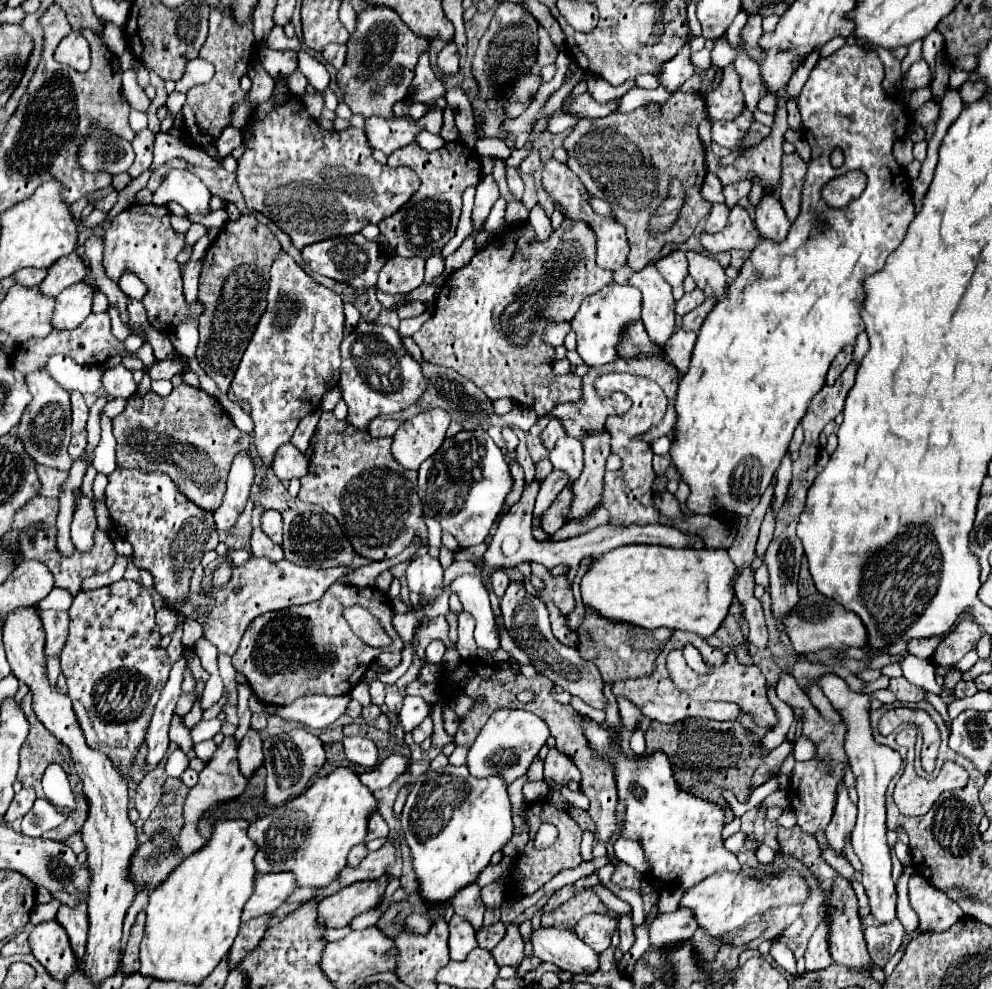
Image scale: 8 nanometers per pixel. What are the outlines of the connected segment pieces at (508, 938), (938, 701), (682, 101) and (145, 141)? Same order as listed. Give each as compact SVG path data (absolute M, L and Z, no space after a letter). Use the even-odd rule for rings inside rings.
M501 917L501 921L507 923L507 935L503 937L503 941L491 951L495 963L499 967L509 965L509 967L519 967L521 959L523 959L523 939L519 935L519 927L515 927L511 923L511 917Z
M927 692L926 697L927 697L927 702L929 702L942 716L948 728L948 731L950 732L950 726L952 720L948 716L947 705L942 701L942 699L937 694Z
M677 91L661 103L659 117L649 117L645 107L639 107L631 113L613 113L605 119L589 119L587 123L577 123L563 141L567 167L579 175L593 197L611 203L615 219L627 229L627 241L631 245L627 267L633 271L643 269L653 261L665 243L685 243L697 223L711 211L711 203L699 193L707 175L705 149L697 136L704 109L699 94ZM671 177L677 177L685 187L687 199L683 213L671 231L663 233L663 237L647 237L647 217L651 217L667 197Z
M143 129L135 135L135 139L131 141L133 151L135 151L135 163L127 169L129 177L139 177L143 171L149 169L151 161L153 161L153 139L155 135L149 129Z

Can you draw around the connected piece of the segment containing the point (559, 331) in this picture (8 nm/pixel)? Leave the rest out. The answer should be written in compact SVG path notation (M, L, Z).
M549 321L547 327L545 327L545 331L543 331L543 337L541 337L541 339L543 339L545 343L557 347L557 345L563 345L563 339L565 339L565 335L567 335L569 331L571 331L569 323L553 323L553 321Z

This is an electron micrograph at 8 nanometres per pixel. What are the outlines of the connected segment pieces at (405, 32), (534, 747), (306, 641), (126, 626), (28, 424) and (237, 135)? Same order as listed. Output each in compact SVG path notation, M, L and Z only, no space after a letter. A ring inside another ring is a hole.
M369 7L357 15L355 31L349 35L345 65L337 71L337 85L343 101L363 117L393 117L393 105L409 95L419 53L429 47L429 39L411 33L401 17L387 7Z
M497 709L489 717L485 727L479 731L473 747L469 749L467 755L469 773L477 779L499 775L507 783L513 783L517 777L523 777L527 773L529 765L533 763L539 749L547 743L547 739L549 739L549 727L535 713L519 709Z
M327 595L311 605L265 613L247 627L233 655L233 667L247 677L259 701L279 707L301 695L347 695L355 683L363 681L365 671L381 651L353 635L343 619L343 609L335 597Z
M121 579L113 585L79 591L69 609L71 625L65 647L61 651L61 671L67 677L67 695L73 701L79 725L85 733L87 743L109 755L119 771L131 767L137 747L143 745L143 731L159 701L159 693L169 677L169 657L159 647L159 627L155 623L155 609L149 591L137 583Z
M33 371L25 375L27 387L33 395L33 401L27 405L21 423L19 423L19 439L25 445L25 451L33 457L35 463L43 463L47 467L69 471L73 461L67 457L67 445L71 439L71 403L69 391L65 391L49 373Z
M225 127L217 139L217 151L221 157L227 157L235 147L241 145L241 131L235 127Z

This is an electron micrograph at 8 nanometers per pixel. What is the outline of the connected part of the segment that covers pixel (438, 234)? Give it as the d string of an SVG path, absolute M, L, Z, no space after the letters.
M449 141L437 151L423 151L417 143L397 149L389 155L389 167L411 167L421 179L421 187L413 197L391 217L379 221L381 233L387 237L389 245L401 257L421 257L429 259L439 253L447 241L455 235L461 217L461 195L467 187L475 187L481 179L481 159L473 149L461 141Z

